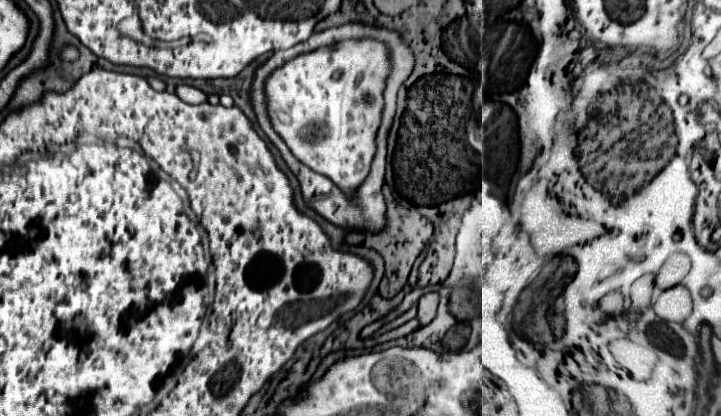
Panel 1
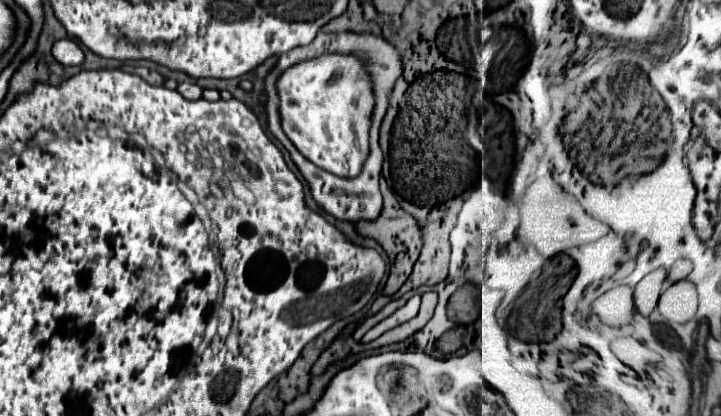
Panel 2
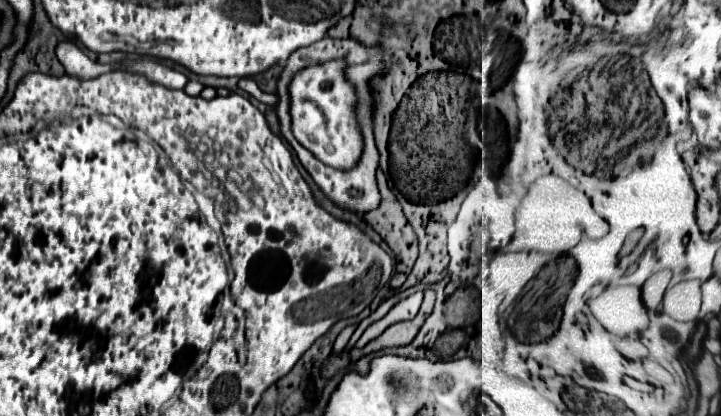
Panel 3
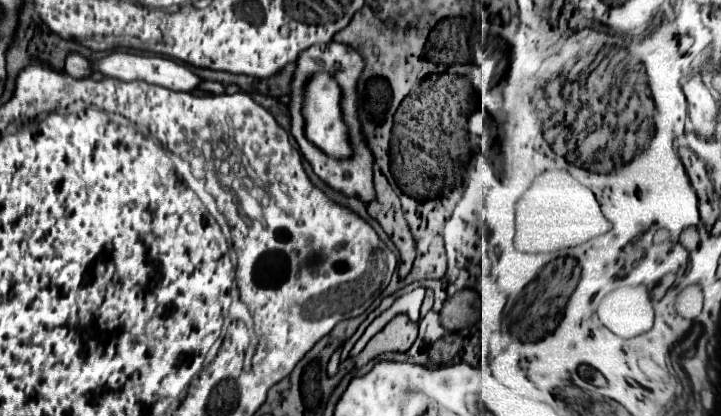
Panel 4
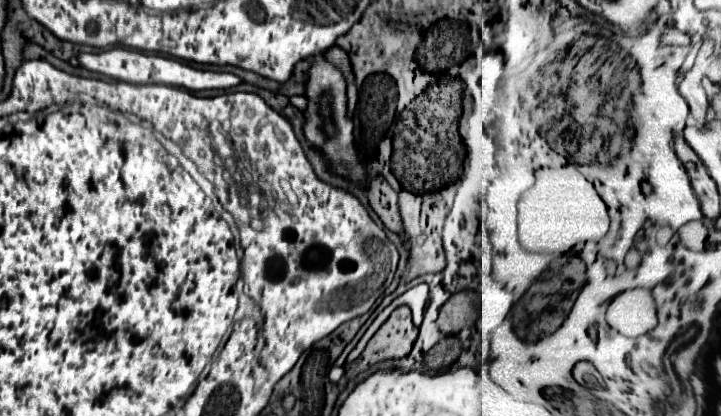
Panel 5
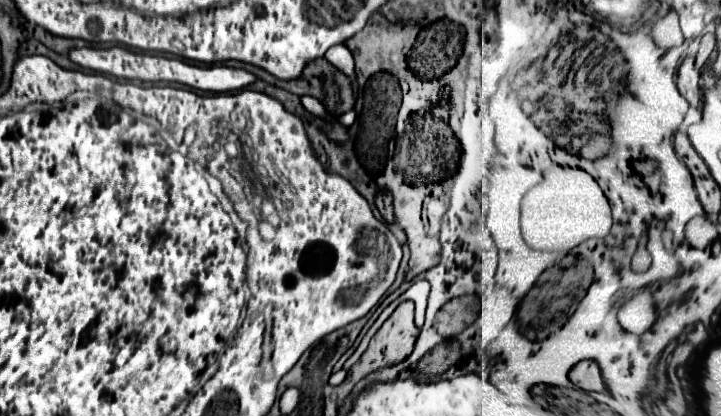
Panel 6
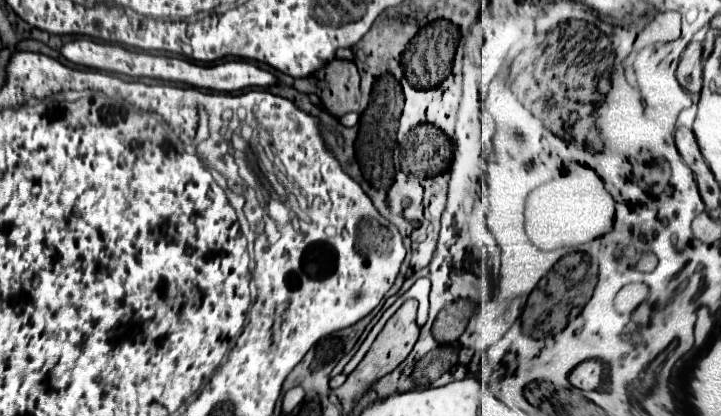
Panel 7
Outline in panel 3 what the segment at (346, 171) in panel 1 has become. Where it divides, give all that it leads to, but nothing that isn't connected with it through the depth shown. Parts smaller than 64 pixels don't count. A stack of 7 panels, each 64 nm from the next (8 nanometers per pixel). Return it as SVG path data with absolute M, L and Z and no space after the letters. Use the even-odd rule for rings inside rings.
M332 60L298 72L290 84L292 96L292 130L304 148L308 148L324 164L340 170L352 168L362 154L362 134L356 124L356 94L344 78L344 62Z

